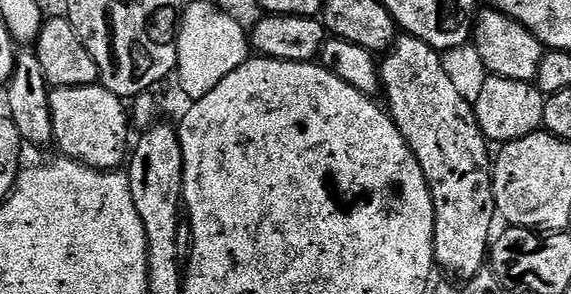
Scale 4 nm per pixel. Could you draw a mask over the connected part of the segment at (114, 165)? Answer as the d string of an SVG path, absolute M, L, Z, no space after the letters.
M99 84L58 86L49 93L48 99L54 146L60 149L63 157L72 158L95 170L119 171L125 165L130 154L130 110L125 99Z

